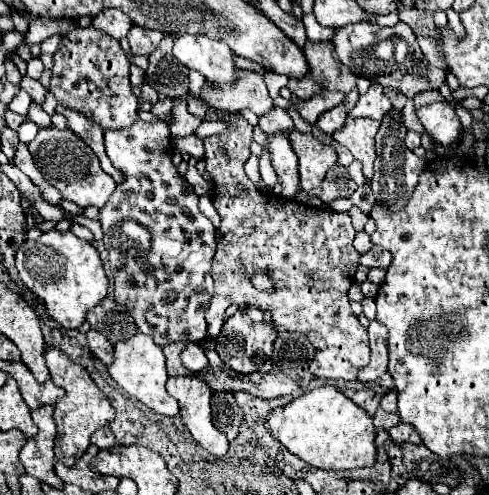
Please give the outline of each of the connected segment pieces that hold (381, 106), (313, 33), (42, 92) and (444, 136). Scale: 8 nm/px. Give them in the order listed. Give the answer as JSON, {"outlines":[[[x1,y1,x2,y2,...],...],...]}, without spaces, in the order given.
{"outlines":[[[372,84,368,88,366,94,360,96,360,100,356,102,356,106,350,110,350,116,354,118,374,118,374,120,382,120,382,116,392,108,390,100,384,96,382,86]],[[313,13,305,14,303,24,306,30,307,38,312,42,320,42,320,40,330,40,332,38,332,30,330,28,322,28]],[[24,76,24,78,22,78,22,82,20,82,20,86,30,94,32,102,36,102,38,106,42,106,42,104,44,104,44,98,46,98,48,90,46,90,38,80,32,80,32,78]],[[436,102,436,104,428,104,422,106,416,116,420,118,422,126,426,128,426,132,440,142,442,146,454,146,460,142,460,118,456,116,454,108,450,104,444,102]]]}

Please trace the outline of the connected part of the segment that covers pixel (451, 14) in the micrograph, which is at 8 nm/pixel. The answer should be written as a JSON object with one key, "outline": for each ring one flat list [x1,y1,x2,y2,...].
{"outline":[[450,8,448,12,448,24,450,24,450,28,452,28,452,32,458,36,458,38,464,38,464,34,466,34,466,30,464,30,464,26,462,26,462,20,460,20,460,16]]}

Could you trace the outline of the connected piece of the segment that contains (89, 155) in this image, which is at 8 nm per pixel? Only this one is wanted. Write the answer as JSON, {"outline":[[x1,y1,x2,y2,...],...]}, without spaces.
{"outline":[[56,128,38,130,36,138,32,142,28,142,28,150,34,158,34,164,42,172,44,180,50,186,54,186,56,190,60,190,60,194,66,200,78,204,80,208,84,208,84,206,102,208,116,188,116,182,112,180,112,176,102,172,100,162,94,156,94,152,88,148,88,144,82,142,68,128,64,128,64,130,56,130]]}

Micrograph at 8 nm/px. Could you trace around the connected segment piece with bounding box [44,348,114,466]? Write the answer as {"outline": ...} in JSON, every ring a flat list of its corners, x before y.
{"outline":[[50,348,44,354,44,360,52,374,52,382,66,390,66,396,62,400,58,400,58,404,54,404,54,422,58,428,54,452,62,464,74,466,78,456,82,456,82,452,86,452,86,448,90,446,90,436,98,428,102,428,114,420,114,408,110,406,108,398,102,394,102,390,92,382,88,372,82,366,70,362,70,358,64,352]]}

